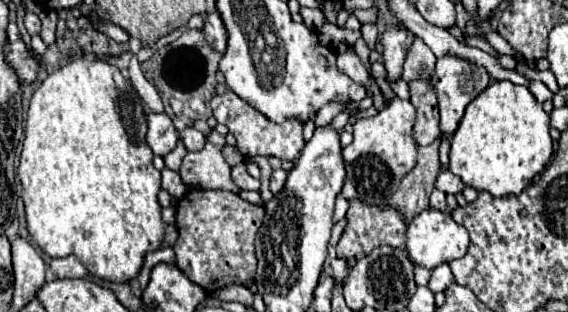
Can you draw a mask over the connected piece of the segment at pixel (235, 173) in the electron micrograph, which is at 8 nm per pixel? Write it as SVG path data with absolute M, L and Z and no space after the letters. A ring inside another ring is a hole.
M240 163L240 165L232 167L232 181L234 181L242 191L258 191L258 193L260 193L260 181L248 175L246 163Z

